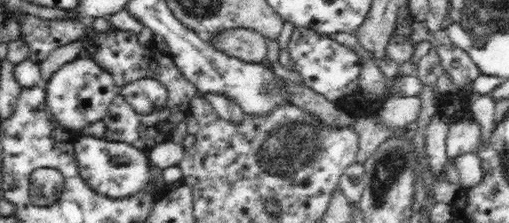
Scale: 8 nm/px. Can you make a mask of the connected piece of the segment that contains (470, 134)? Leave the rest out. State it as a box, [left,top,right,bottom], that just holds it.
[446,120,481,161]

